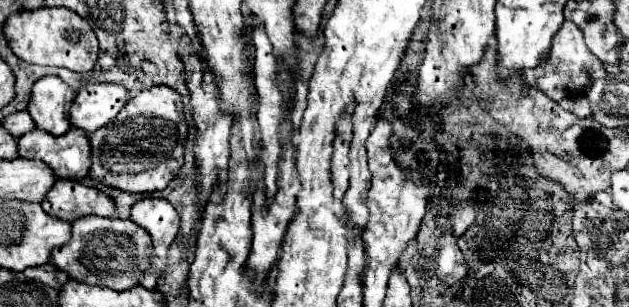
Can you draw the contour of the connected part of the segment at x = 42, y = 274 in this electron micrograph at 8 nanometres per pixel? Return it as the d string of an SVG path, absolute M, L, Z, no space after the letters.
M44 263L44 265L38 265L38 267L28 267L28 269L24 269L24 275L28 279L36 279L36 281L42 281L44 285L48 285L48 287L54 287L56 291L68 281L68 275L64 275L64 271L60 271L52 263Z

